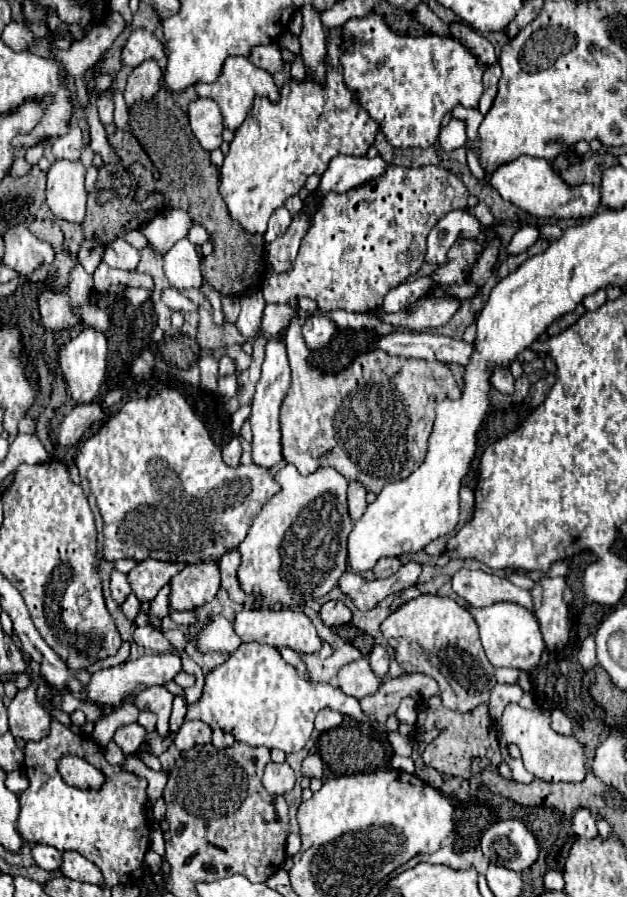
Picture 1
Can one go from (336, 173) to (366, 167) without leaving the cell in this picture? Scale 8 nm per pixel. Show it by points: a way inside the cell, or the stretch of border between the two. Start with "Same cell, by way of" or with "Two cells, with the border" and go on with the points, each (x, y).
Same cell, by way of (350, 162)

